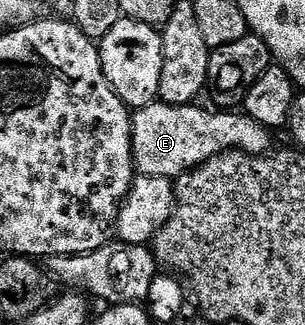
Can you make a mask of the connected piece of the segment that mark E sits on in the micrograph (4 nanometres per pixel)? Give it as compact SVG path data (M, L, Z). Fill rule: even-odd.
M153 103L144 109L135 110L132 117L132 159L137 174L145 177L166 177L175 179L181 173L189 172L209 161L211 157L217 157L219 153L239 151L253 155L264 155L269 152L272 145L273 134L265 125L260 125L253 117L240 111L211 111L196 109L191 105L166 105Z

